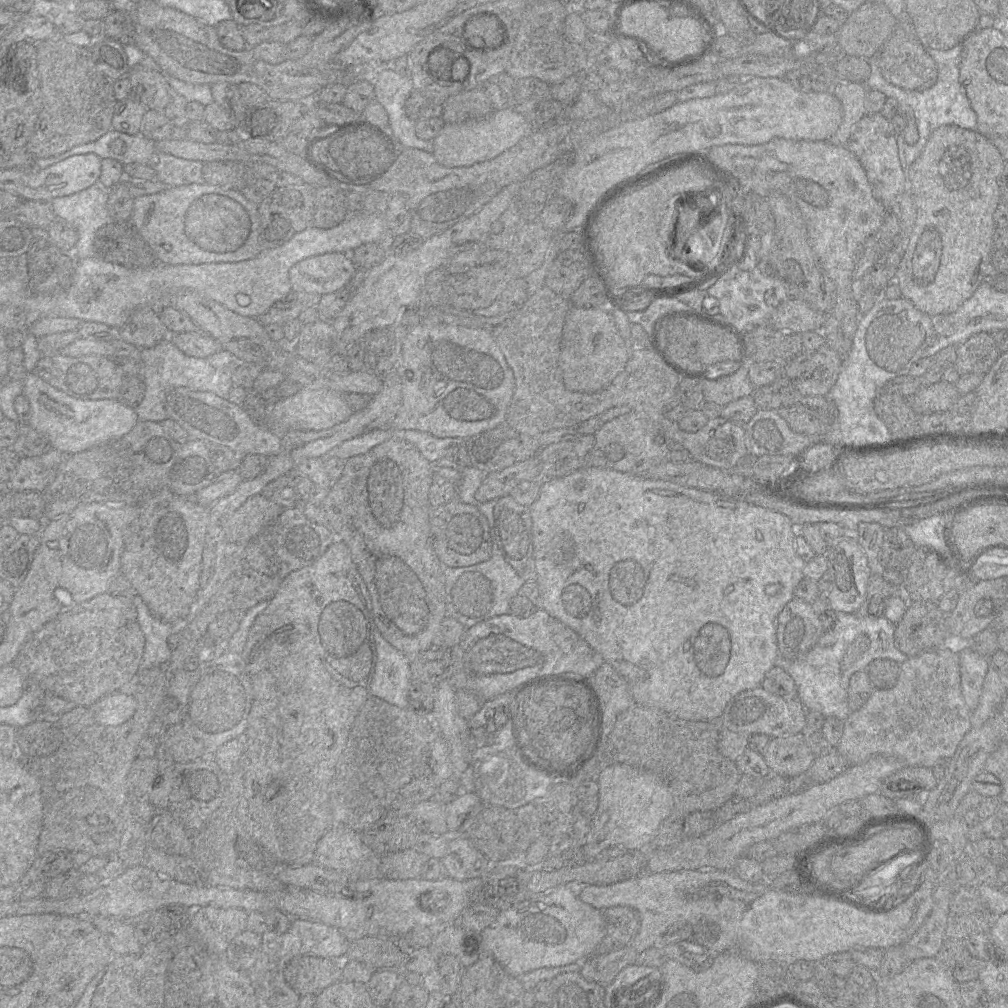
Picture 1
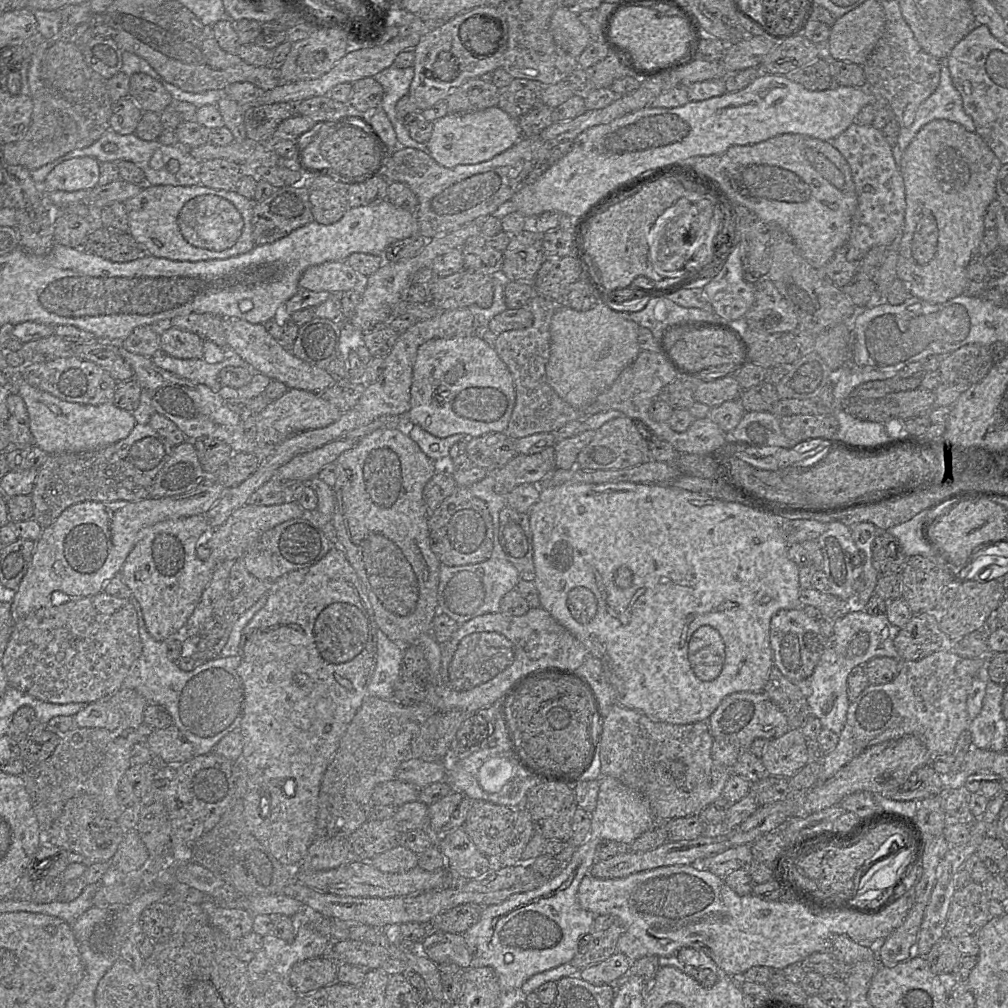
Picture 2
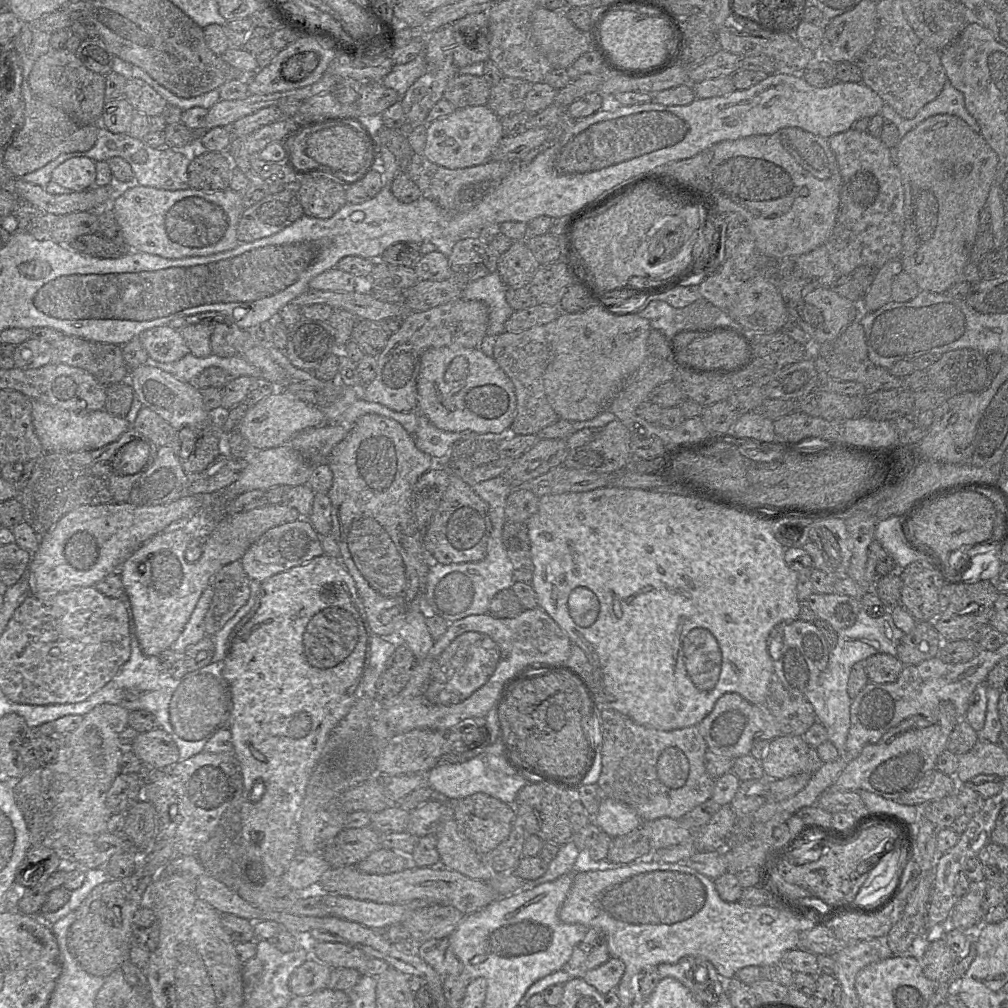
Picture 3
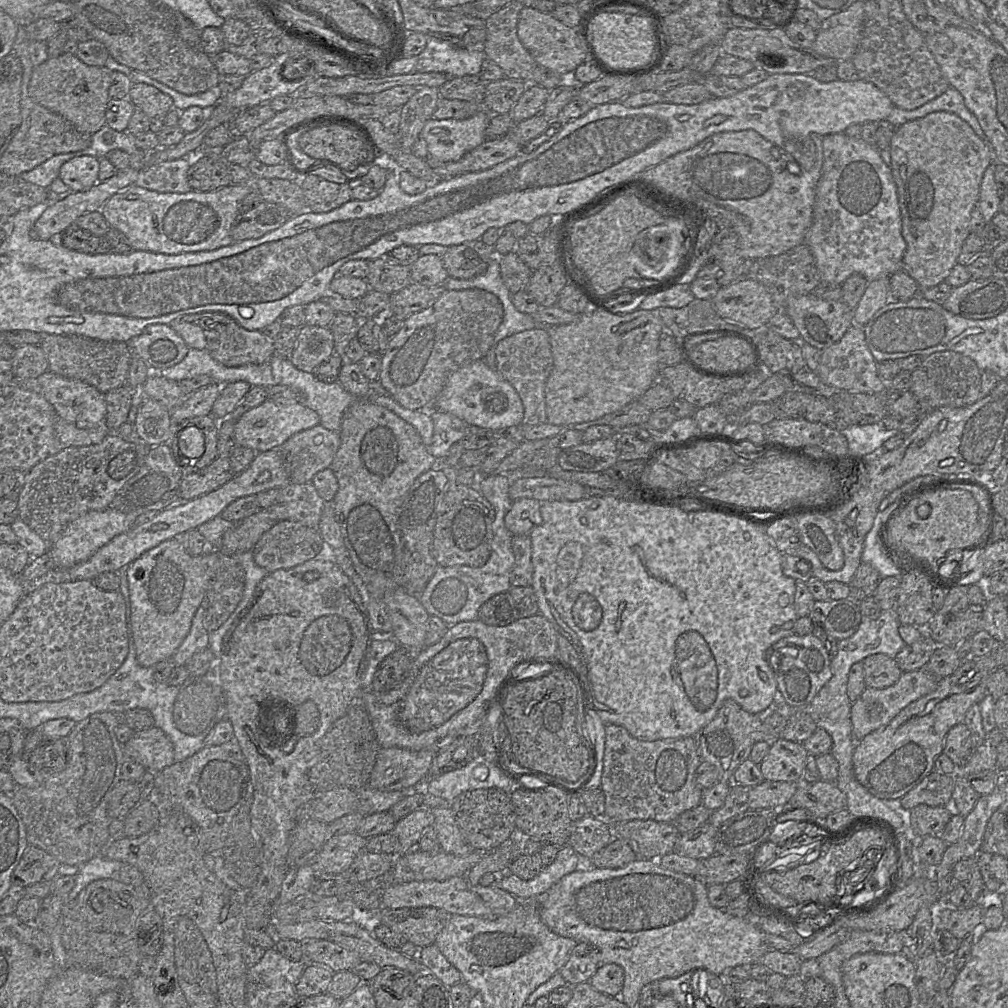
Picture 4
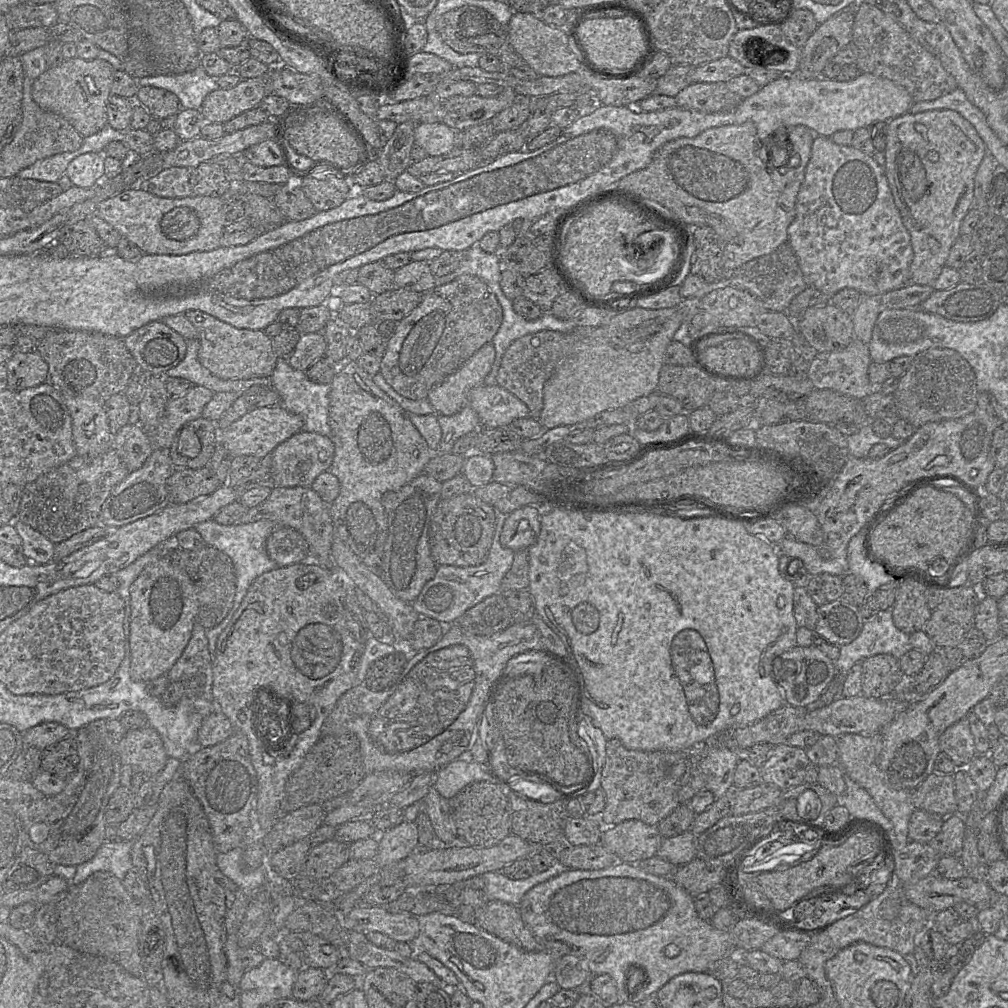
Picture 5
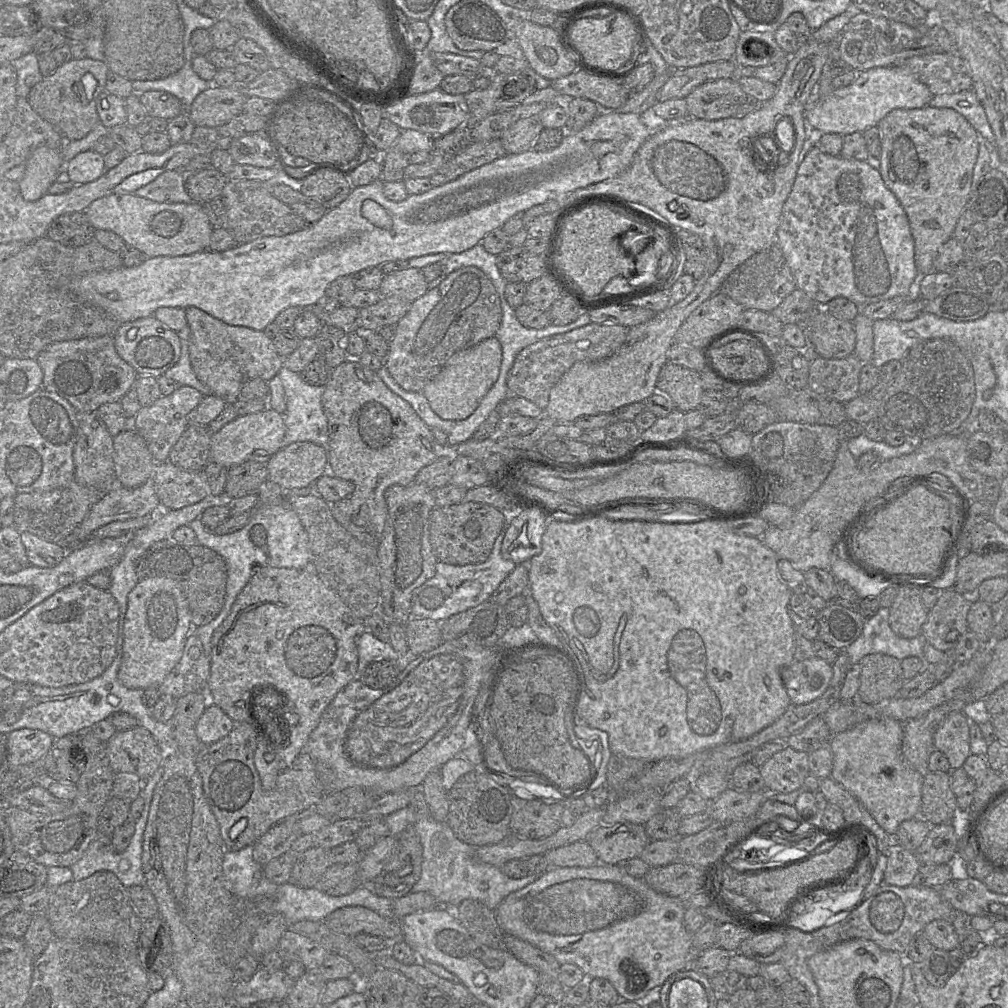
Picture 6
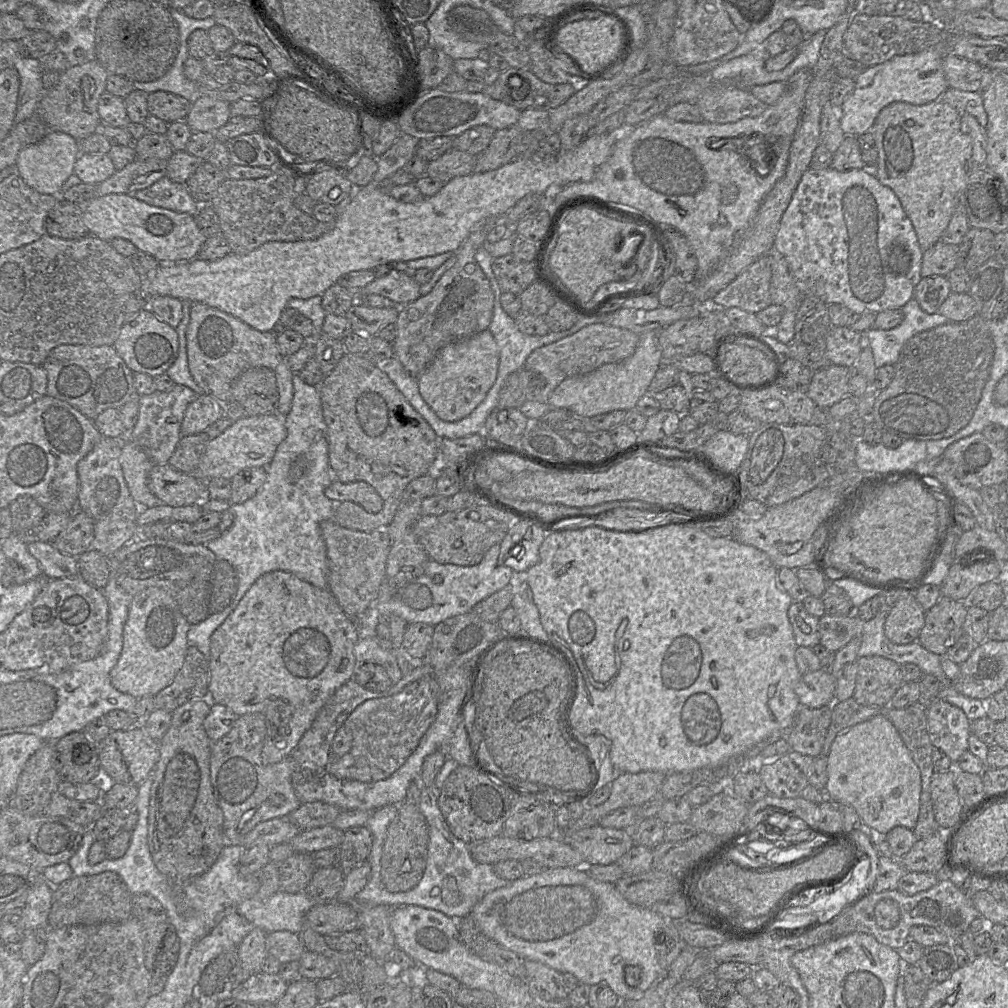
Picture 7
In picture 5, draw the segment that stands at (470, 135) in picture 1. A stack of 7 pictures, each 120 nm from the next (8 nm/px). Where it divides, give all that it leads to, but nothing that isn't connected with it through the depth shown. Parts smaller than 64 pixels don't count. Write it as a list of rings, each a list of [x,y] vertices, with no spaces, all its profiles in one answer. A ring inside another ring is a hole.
[[[444,122],[436,123],[421,123],[415,129],[415,144],[426,150],[430,156],[441,156],[456,147],[456,134],[460,131],[455,131]]]

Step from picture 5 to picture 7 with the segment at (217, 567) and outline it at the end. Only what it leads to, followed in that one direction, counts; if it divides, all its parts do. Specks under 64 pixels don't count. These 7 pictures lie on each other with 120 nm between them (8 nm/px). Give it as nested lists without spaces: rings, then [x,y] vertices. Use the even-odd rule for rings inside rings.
[[[135,538],[107,559],[109,576],[132,597],[147,588],[157,587],[175,600],[190,625],[198,624],[209,616],[209,579],[215,555],[205,545],[171,539]]]

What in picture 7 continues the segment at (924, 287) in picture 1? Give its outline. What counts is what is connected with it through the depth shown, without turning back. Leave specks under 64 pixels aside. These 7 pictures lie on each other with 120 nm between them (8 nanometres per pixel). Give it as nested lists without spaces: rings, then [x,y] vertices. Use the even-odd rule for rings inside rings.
[[[941,100],[925,105],[891,103],[880,111],[871,132],[878,150],[877,178],[899,198],[915,229],[919,245],[922,251],[925,251],[940,241],[956,207],[961,202],[961,195],[971,175],[973,140],[962,126],[961,114]]]

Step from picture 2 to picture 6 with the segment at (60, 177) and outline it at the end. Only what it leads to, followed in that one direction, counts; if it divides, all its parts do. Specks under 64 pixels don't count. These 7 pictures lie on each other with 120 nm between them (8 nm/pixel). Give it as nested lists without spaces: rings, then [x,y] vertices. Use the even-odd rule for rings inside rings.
[[[88,150],[79,153],[67,164],[64,164],[63,171],[67,171],[70,181],[80,185],[97,180],[107,170],[104,157],[93,150]]]

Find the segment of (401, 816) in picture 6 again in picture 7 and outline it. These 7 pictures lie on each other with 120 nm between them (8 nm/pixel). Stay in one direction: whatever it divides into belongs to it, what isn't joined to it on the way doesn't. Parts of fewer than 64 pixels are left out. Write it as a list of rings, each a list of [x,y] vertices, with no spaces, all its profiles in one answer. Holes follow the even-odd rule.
[[[423,788],[418,807],[425,817],[429,829],[428,853],[424,875],[417,886],[406,892],[391,893],[387,891],[381,882],[381,856],[387,828],[397,815],[398,806],[388,805],[374,810],[365,824],[373,835],[373,844],[367,860],[371,866],[368,882],[356,895],[356,901],[361,907],[414,905],[439,911],[458,921],[469,915],[474,906],[488,893],[511,883],[497,876],[493,865],[481,864],[472,858],[469,845],[455,837],[450,831],[438,807],[438,790]]]

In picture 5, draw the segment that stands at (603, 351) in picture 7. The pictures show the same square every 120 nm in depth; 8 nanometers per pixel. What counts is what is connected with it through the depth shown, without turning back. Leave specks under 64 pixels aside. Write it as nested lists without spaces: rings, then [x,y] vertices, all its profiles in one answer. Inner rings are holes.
[[[576,326],[570,332],[542,330],[530,333],[513,341],[503,354],[497,375],[497,384],[506,389],[529,408],[529,418],[539,420],[543,409],[543,389],[546,381],[551,377],[557,363],[578,342],[589,337],[595,327]]]

